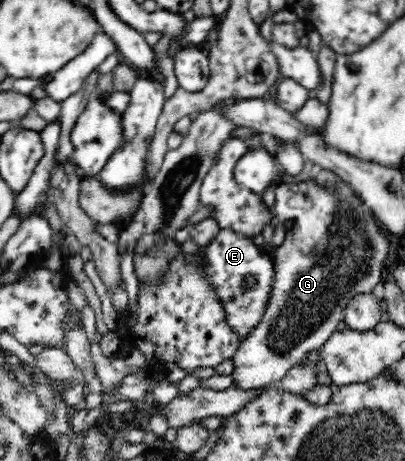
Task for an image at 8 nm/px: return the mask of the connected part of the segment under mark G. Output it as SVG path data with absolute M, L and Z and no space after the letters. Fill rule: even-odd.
M312 180L280 183L275 190L275 212L276 222L284 224L288 233L286 241L272 249L276 281L262 321L239 345L233 356L233 384L242 389L260 389L278 384L296 363L307 356L308 351L319 350L336 331L350 299L359 294L372 294L376 285L383 283L380 275L389 252L387 232L375 220L372 210L343 180L335 190L329 192Z

